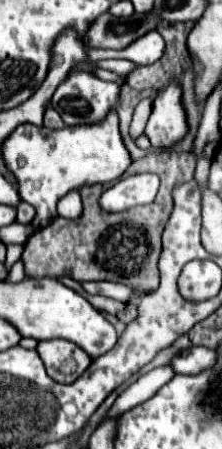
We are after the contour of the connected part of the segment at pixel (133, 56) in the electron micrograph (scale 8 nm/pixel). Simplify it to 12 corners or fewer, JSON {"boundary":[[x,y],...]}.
{"boundary":[[153,29],[123,51],[87,51],[91,61],[129,59],[151,65],[165,51],[163,37]]}

